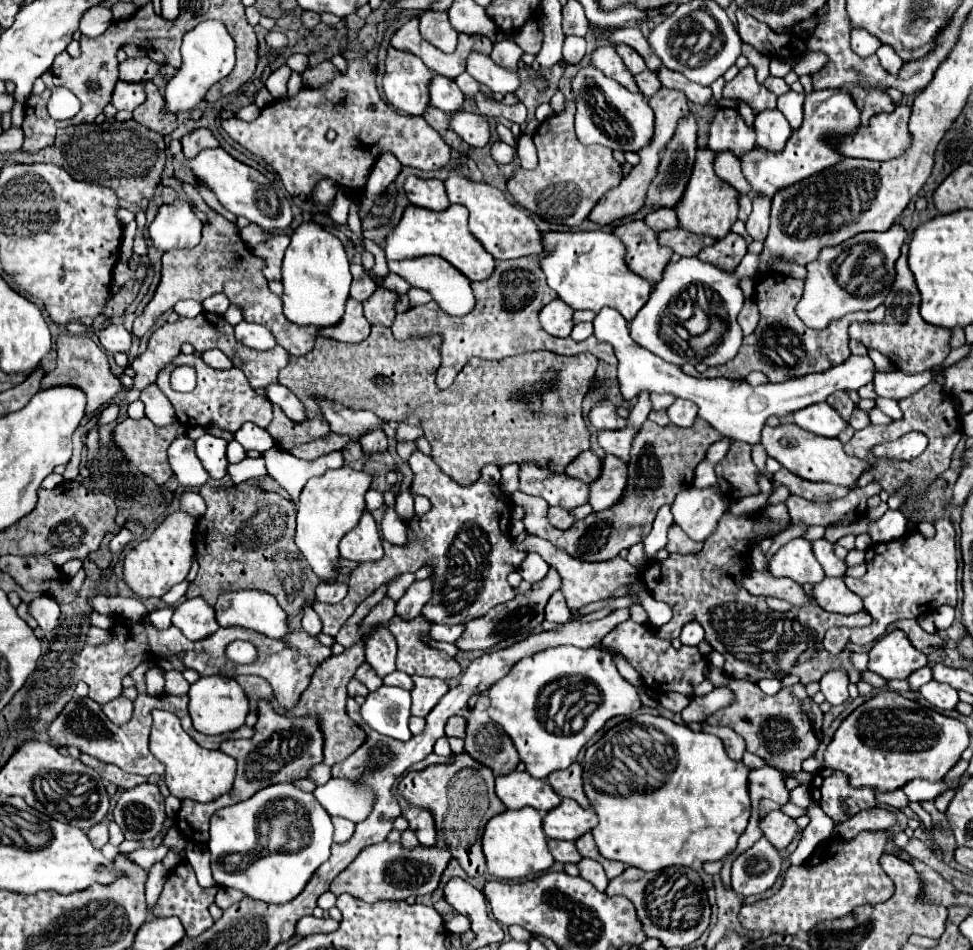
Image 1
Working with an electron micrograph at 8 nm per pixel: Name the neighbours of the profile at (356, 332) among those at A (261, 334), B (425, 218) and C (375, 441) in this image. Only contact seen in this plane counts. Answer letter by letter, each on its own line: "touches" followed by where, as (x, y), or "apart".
A: apart
B: apart
C: apart

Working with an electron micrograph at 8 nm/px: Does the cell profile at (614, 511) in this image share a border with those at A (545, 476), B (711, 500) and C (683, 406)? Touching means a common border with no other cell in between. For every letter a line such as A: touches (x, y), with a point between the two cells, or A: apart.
A: touches (533, 495)
B: touches (681, 492)
C: touches (683, 426)

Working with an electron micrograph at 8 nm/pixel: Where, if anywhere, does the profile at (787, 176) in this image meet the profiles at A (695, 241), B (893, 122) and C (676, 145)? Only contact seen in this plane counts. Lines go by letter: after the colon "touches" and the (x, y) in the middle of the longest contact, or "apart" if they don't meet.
A: apart
B: touches (843, 138)
C: apart

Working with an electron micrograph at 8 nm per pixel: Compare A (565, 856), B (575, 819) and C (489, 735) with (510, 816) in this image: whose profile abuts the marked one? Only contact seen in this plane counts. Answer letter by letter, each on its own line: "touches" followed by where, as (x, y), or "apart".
A: touches (549, 850)
B: touches (542, 827)
C: apart

